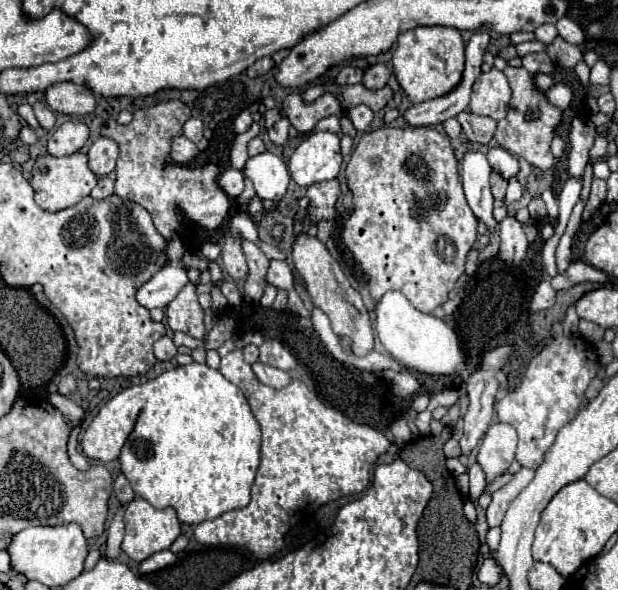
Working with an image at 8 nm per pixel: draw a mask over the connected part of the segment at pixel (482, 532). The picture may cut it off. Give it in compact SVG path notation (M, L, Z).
M476 503L476 511L478 511L478 523L476 523L476 531L478 531L478 537L484 545L486 541L486 531L488 531L488 523L486 523L486 509L482 509L478 503Z

